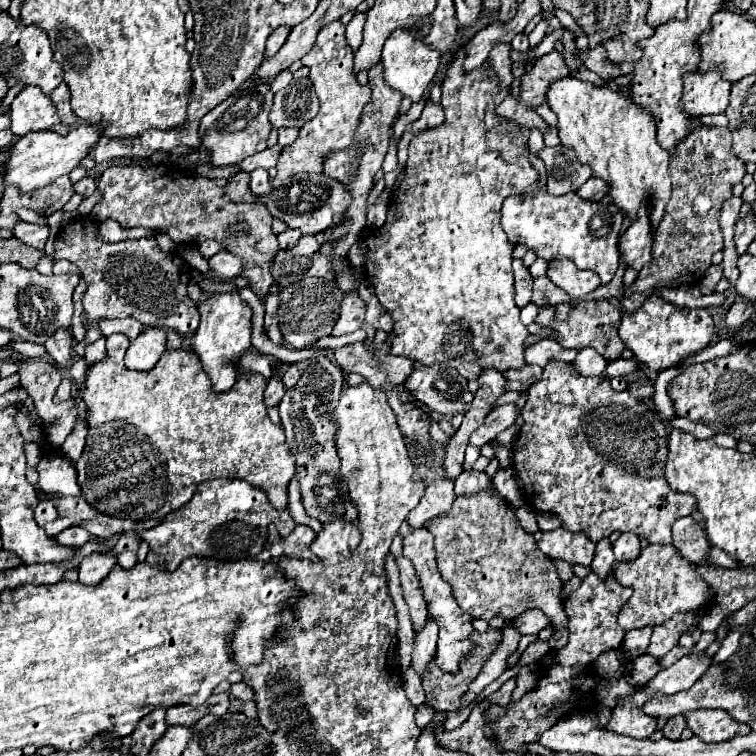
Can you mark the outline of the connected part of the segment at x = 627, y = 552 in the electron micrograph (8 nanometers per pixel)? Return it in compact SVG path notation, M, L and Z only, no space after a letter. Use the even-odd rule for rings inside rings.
M621 534L619 540L613 544L613 552L615 552L615 560L623 562L623 560L635 560L639 554L641 546L639 546L639 536L637 534Z

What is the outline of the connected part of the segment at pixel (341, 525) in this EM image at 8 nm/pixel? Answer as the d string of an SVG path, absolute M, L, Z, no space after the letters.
M343 520L323 524L321 532L315 536L315 540L311 544L311 552L315 556L319 556L321 560L329 560L329 558L333 558L337 554L347 552L349 550L351 530L353 530L353 524L343 522Z

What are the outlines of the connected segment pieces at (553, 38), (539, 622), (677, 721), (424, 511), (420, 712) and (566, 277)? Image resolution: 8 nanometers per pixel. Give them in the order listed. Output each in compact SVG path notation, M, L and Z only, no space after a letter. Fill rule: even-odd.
M561 26L559 30L555 30L555 32L551 32L551 34L547 34L547 36L545 36L545 40L543 40L543 42L537 46L537 50L535 50L537 58L539 58L541 54L547 54L547 52L551 52L551 50L555 48L555 42L557 42L557 40L561 40L561 32L563 32L563 30L565 30L565 28Z
M525 610L525 612L521 612L519 616L515 616L515 618L511 620L513 628L515 628L521 636L537 634L547 622L549 622L549 618L547 618L541 610Z
M675 716L675 718L671 718L663 728L661 728L661 732L663 732L663 736L667 738L667 740L679 740L681 738L681 732L687 728L687 722L685 722L685 718L683 716Z
M421 464L415 468L413 472L413 480L415 482L429 482L425 486L425 494L421 498L421 502L417 504L417 508L413 508L407 516L407 522L411 528L423 528L423 524L439 514L445 514L453 500L455 500L455 492L453 492L453 480L449 480L445 476L445 470L441 464Z
M421 704L421 706L417 708L415 722L417 722L417 726L419 726L419 728L425 728L425 726L433 720L433 716L435 716L435 710L433 710L433 708L429 708L427 704Z
M569 258L549 262L547 278L573 298L581 298L599 288L599 276L591 270L579 270Z

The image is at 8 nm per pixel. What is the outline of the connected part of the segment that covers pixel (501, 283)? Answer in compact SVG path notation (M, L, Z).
M459 48L453 58L451 64L447 68L447 76L443 80L443 96L441 96L441 106L445 110L445 122L437 128L425 130L417 136L413 136L411 144L409 144L409 160L405 166L405 176L401 180L401 184L397 188L393 188L391 194L391 204L389 204L389 212L387 212L387 222L381 228L367 228L363 232L363 240L367 244L367 262L363 266L363 274L369 276L371 286L375 288L375 296L379 298L381 306L391 314L393 318L393 332L389 334L391 340L391 354L397 356L405 356L411 360L419 360L425 366L431 366L433 362L439 364L449 364L451 368L459 370L459 374L467 380L477 380L483 368L495 368L499 372L505 372L509 368L523 368L525 366L525 358L523 358L523 342L529 336L529 330L521 324L519 320L519 308L515 306L515 288L513 288L513 268L511 268L511 252L513 252L513 244L507 242L507 236L501 228L501 204L509 194L519 194L523 190L527 190L529 186L533 186L537 182L537 170L529 164L527 156L529 156L529 148L527 148L527 140L529 140L529 128L519 126L517 122L505 120L501 116L497 116L495 108L505 100L505 96L509 94L509 88L499 86L499 78L495 72L487 72L489 62L483 62L483 66L467 72L463 68L463 60L465 60L467 52L465 48Z

